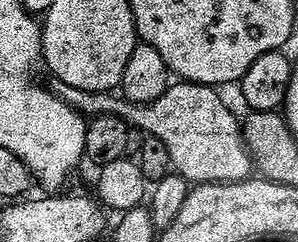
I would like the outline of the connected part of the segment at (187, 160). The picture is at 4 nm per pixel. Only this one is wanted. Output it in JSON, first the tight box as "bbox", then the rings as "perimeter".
{"bbox":[50,80,253,184],"perimeter":[[[180,80],[169,85],[167,92],[146,106],[139,106],[112,92],[82,92],[82,88],[70,88],[70,84],[65,82],[53,81],[50,89],[66,104],[70,104],[70,108],[84,115],[85,119],[109,114],[128,123],[133,131],[141,130],[142,133],[149,134],[168,153],[168,158],[172,161],[171,169],[189,184],[247,182],[253,177],[252,157],[244,147],[241,119],[236,119],[231,108],[220,99],[219,89]]]}

